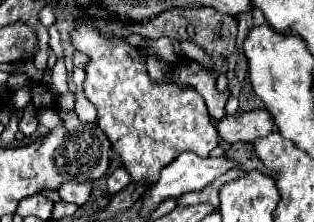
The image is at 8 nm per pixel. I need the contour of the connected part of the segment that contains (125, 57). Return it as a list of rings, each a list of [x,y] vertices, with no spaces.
[[[82,20],[70,32],[70,42],[78,52],[88,56],[86,64],[86,80],[84,80],[84,96],[98,110],[98,126],[108,136],[114,152],[120,156],[122,164],[130,172],[132,180],[148,178],[148,182],[156,182],[160,170],[178,156],[178,152],[190,150],[198,156],[206,158],[210,150],[218,146],[218,132],[210,122],[210,114],[206,110],[204,98],[194,92],[190,86],[178,86],[174,80],[152,80],[146,70],[146,56],[140,54],[140,48],[134,48],[120,36],[104,36],[90,22]]]

